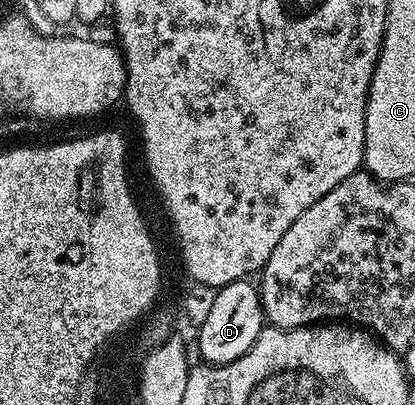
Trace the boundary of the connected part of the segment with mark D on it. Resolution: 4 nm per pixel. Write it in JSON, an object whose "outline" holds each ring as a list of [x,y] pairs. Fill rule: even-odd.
{"outline":[[[247,279],[223,285],[215,291],[213,307],[205,323],[197,329],[199,353],[203,356],[200,358],[208,365],[224,365],[236,361],[253,347],[257,335],[261,335],[264,327],[263,300],[259,298],[258,288]]]}

